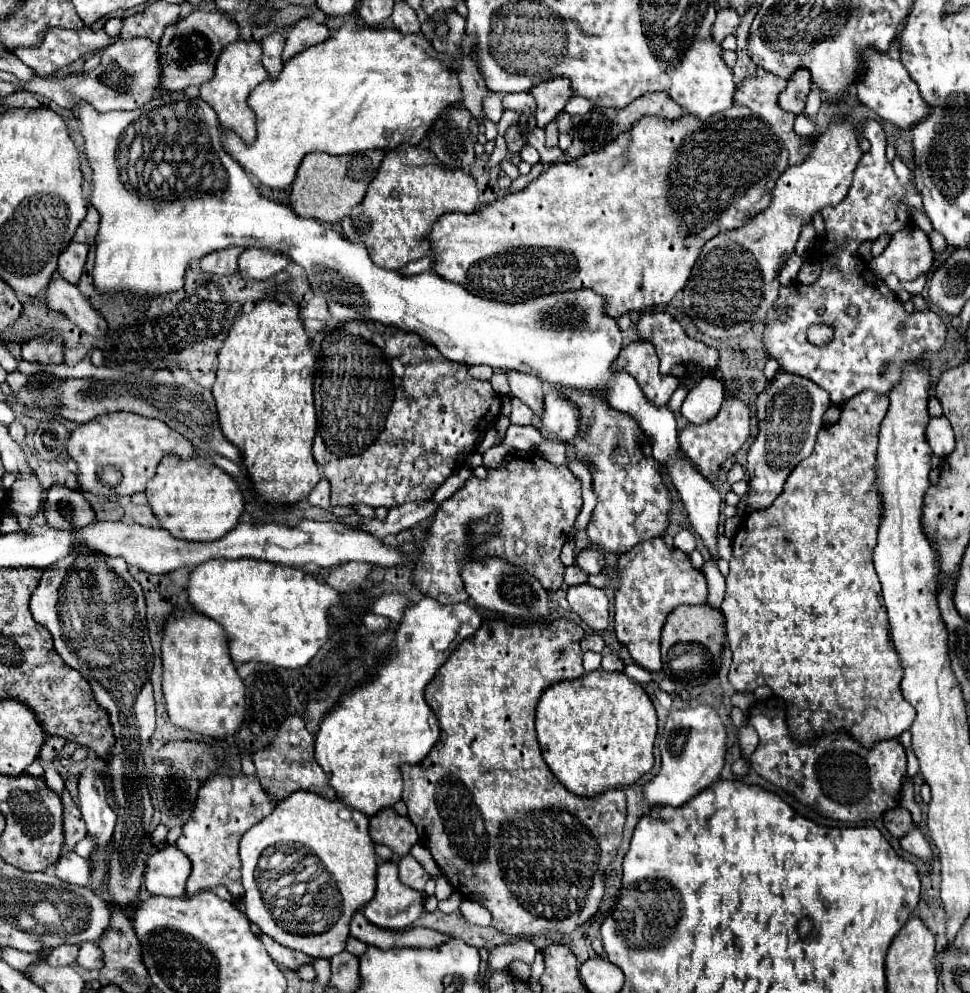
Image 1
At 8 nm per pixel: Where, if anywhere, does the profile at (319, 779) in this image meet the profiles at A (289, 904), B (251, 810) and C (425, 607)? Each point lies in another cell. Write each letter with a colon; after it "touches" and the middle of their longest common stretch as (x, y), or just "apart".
A: touches (307, 790)
B: touches (264, 789)
C: touches (324, 771)

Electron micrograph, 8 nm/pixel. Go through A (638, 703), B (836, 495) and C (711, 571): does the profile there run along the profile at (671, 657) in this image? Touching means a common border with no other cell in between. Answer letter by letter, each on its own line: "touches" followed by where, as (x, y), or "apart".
A: apart
B: touches (724, 622)
C: touches (712, 606)

